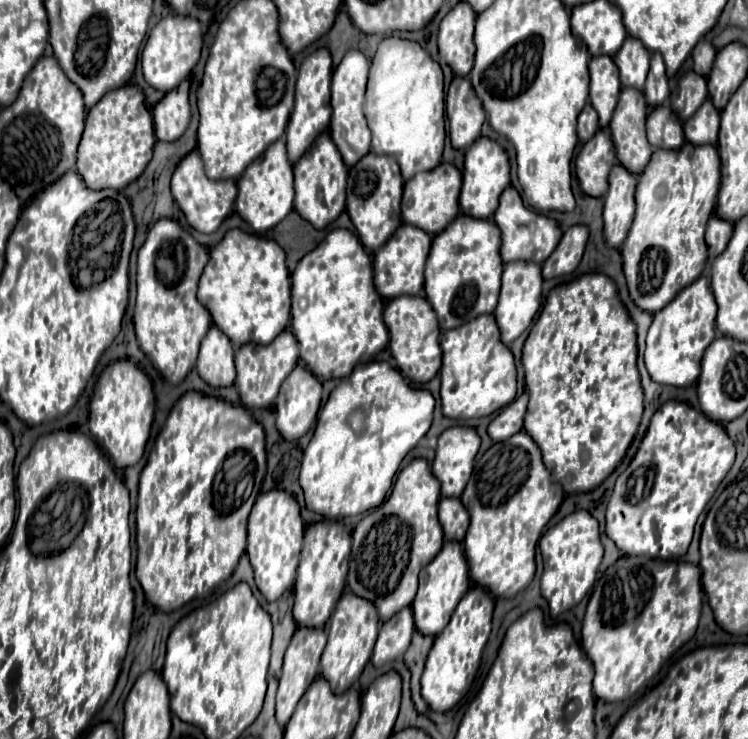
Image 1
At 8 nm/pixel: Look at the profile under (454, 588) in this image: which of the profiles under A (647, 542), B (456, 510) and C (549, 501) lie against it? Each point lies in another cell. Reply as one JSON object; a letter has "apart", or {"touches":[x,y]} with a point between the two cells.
{"A":"apart","B":{"touches":[454,539]},"C":{"touches":[467,563]}}

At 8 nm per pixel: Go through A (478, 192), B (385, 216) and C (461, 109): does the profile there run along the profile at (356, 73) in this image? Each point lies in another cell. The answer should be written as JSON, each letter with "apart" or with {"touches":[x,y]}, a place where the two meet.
{"A":"apart","B":{"touches":[359,159]},"C":"apart"}

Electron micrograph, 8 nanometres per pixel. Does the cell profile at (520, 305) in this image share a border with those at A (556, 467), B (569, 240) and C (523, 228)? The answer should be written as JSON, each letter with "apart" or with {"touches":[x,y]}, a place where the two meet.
{"A":{"touches":[536,315]},"B":{"touches":[541,272]},"C":{"touches":[524,260]}}

